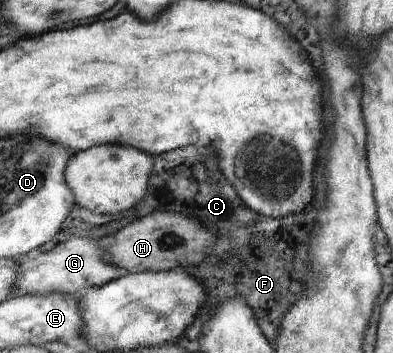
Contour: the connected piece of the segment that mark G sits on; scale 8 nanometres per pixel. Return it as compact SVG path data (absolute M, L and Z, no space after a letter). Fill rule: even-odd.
M72 237L66 243L57 245L50 252L41 252L36 258L28 254L17 260L21 274L17 274L19 296L50 296L50 294L74 295L80 290L105 286L120 277L116 266L107 263L104 250L97 240Z

